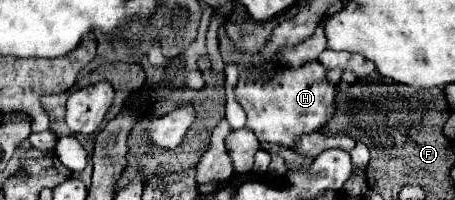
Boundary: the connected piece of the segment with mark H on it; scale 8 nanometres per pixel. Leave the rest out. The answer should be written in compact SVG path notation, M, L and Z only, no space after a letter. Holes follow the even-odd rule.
M305 62L299 68L281 68L273 76L265 70L247 70L237 80L235 98L247 114L247 128L255 132L259 142L281 144L295 148L295 140L303 134L319 132L335 114L335 97L339 92L335 86L327 86L327 68L319 62ZM269 86L269 88L263 88ZM279 122L279 124L275 124ZM301 122L301 124L293 124Z

